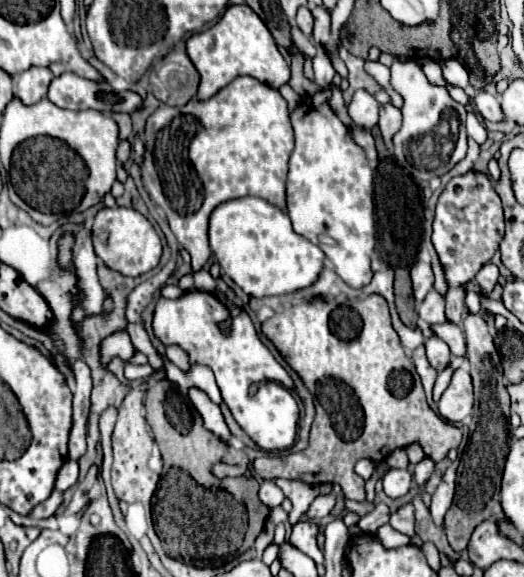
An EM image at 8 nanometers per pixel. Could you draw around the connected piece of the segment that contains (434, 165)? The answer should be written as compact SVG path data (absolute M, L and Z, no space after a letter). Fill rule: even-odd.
M395 58L391 64L391 86L403 98L403 124L393 136L393 154L397 162L417 180L431 180L433 176L447 174L467 154L467 132L465 132L465 108L457 104L443 86L435 86L427 80L415 60ZM445 108L453 108L459 116L457 134L441 134L439 124Z

